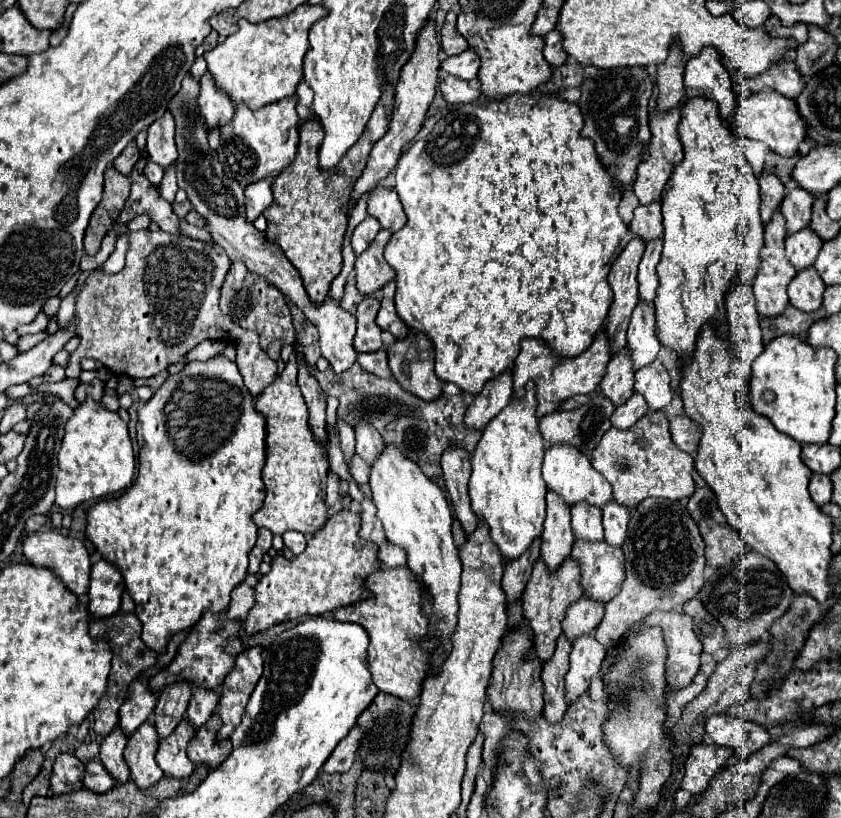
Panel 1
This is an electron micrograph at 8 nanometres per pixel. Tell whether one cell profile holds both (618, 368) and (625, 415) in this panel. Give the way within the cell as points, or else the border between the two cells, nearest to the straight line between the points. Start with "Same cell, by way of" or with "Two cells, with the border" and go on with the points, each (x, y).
Two cells, with the border (616, 407), (624, 404), (624, 402), (626, 402), (626, 400), (628, 400), (628, 398), (630, 398), (630, 396), (632, 396), (632, 394), (635, 391)

